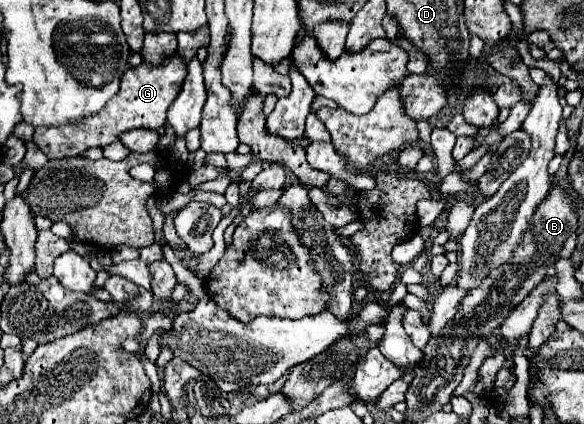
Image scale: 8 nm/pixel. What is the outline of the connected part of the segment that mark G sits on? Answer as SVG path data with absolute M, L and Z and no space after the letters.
M174 55L166 63L154 67L148 63L142 63L134 69L128 69L120 81L120 91L106 107L92 117L84 117L76 125L66 127L38 127L34 133L34 143L40 147L40 151L48 159L64 159L64 157L78 157L90 147L106 147L124 131L130 131L132 127L144 127L154 125L154 129L162 127L166 123L166 111L178 97L178 91L182 89L186 77L186 63Z

